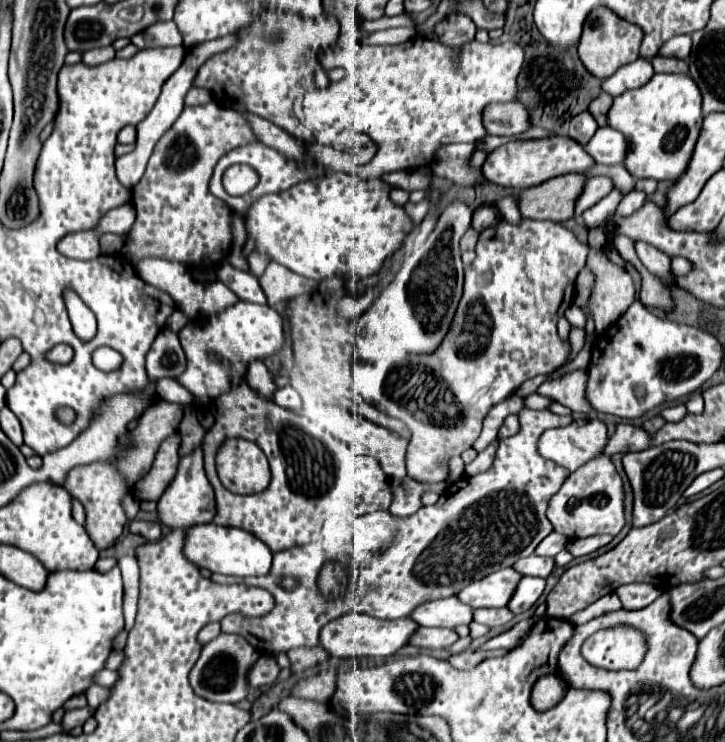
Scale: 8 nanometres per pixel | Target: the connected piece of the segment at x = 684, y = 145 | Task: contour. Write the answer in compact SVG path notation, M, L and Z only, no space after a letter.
M656 74L648 84L636 88L632 92L624 92L622 96L614 98L614 104L608 112L608 126L622 132L628 140L628 150L624 158L624 166L634 178L654 178L654 180L676 180L684 174L688 160L692 156L692 148L700 134L702 124L702 104L700 104L700 90L696 82L688 74Z

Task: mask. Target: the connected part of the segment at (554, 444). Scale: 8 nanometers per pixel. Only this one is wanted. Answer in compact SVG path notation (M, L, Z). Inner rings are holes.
M580 418L570 426L552 428L540 436L538 452L556 464L574 472L594 456L598 456L608 442L608 428L598 418Z

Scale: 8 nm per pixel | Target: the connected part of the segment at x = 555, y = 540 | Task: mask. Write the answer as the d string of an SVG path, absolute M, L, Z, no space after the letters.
M552 532L548 534L536 548L538 556L556 556L560 550L564 550L568 544L568 538L560 532Z

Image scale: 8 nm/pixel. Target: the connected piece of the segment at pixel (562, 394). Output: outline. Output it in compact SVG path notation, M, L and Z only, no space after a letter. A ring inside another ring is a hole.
M576 370L572 374L566 374L560 380L544 382L536 390L540 396L546 396L554 402L560 402L562 406L570 408L572 412L592 412L584 392L586 392L586 370Z

